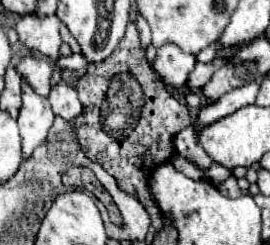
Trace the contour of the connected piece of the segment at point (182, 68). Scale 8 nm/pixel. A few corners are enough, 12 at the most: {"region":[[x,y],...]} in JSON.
{"region":[[179,46],[157,50],[153,70],[165,84],[181,88],[195,56]]}

